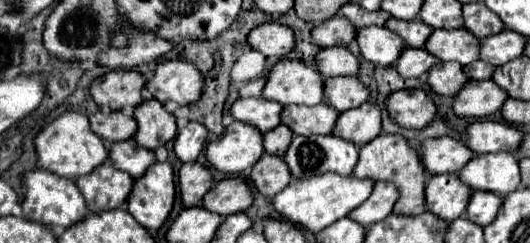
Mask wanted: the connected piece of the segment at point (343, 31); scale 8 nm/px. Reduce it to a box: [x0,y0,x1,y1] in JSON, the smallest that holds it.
[311,17,353,49]

